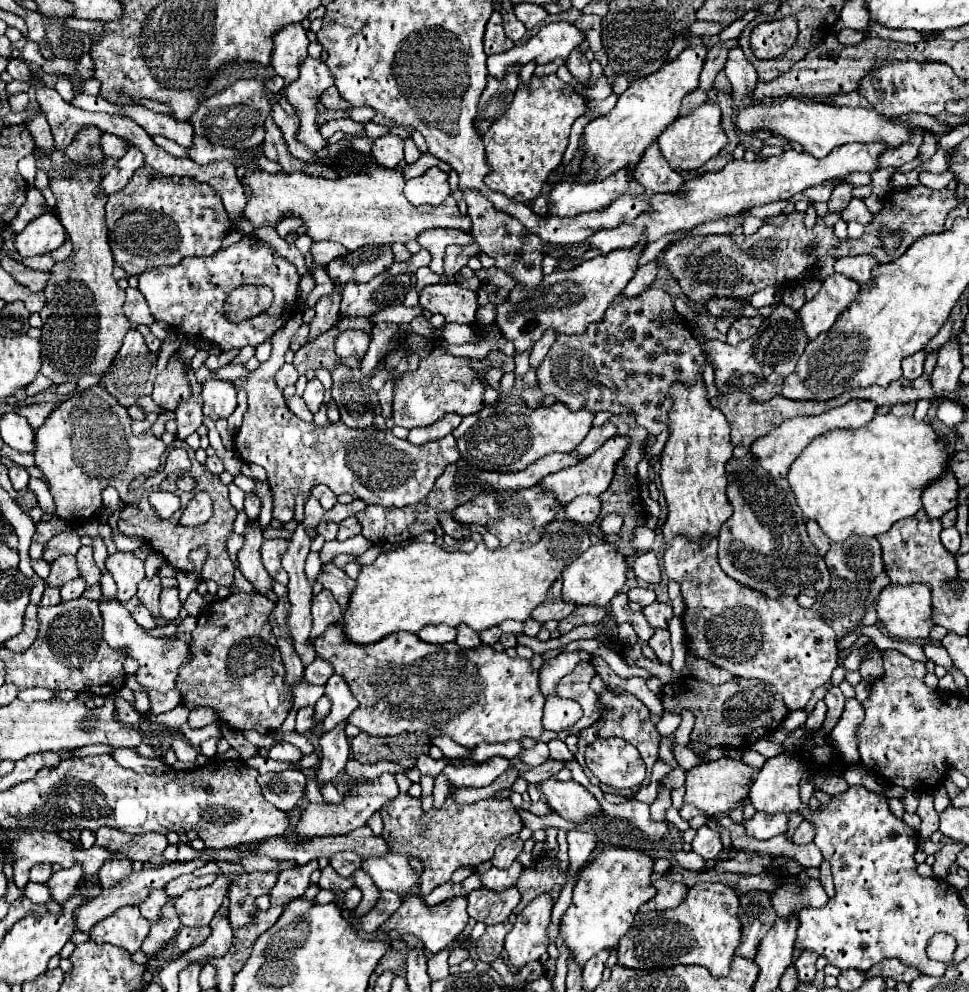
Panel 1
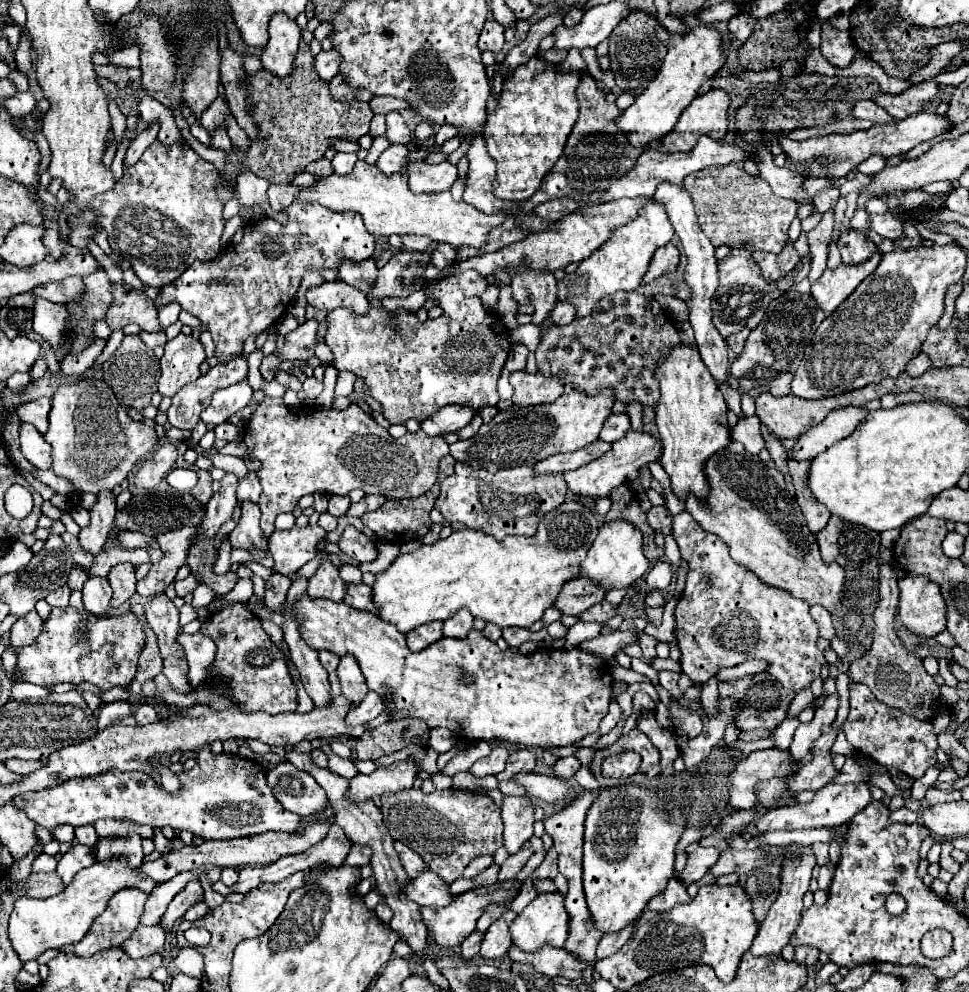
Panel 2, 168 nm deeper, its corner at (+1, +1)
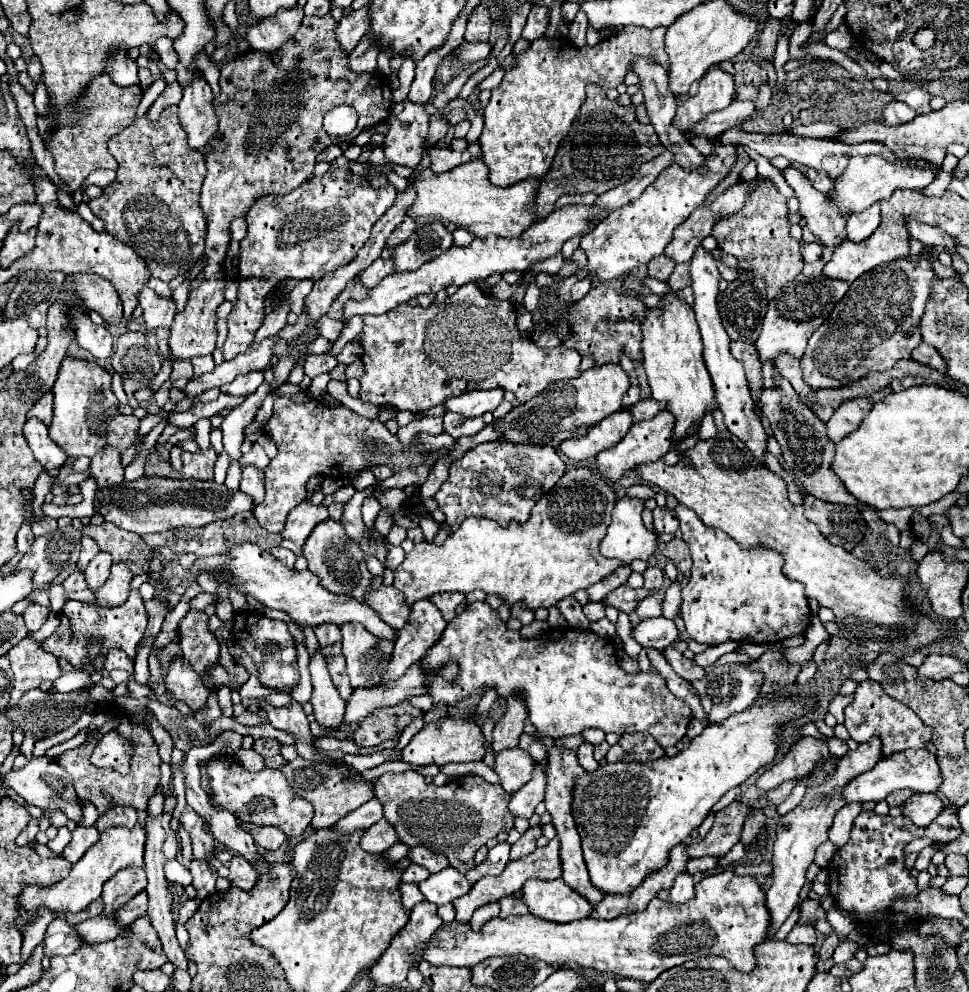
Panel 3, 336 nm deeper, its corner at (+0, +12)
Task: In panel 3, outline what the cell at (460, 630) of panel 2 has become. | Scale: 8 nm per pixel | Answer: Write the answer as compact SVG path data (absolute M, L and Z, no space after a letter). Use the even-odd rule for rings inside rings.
M454 592L454 594L434 594L434 596L430 596L430 602L444 614L444 618L450 622L454 616L456 616L456 608L458 608L458 604L462 604L462 602L466 602L464 600L464 594L460 594L460 592Z

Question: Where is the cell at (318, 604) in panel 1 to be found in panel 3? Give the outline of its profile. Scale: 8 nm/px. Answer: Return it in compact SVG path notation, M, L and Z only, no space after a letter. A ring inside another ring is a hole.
M324 520L320 522L314 532L308 536L306 540L306 546L302 546L304 550L304 558L308 560L308 570L314 572L318 578L320 578L320 584L328 590L328 592L334 592L334 594L352 594L354 598L362 600L364 602L364 594L366 594L366 588L370 588L372 584L372 574L366 566L366 558L364 558L364 552L360 550L360 546L356 542L352 542L342 524L336 522L336 520ZM336 562L344 562L344 566L340 568L334 568L332 564Z

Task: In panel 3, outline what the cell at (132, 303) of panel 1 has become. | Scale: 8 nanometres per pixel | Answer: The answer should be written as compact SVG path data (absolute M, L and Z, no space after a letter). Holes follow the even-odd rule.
M144 288L140 292L140 306L144 310L142 318L144 318L144 324L154 330L154 328L160 328L160 326L170 326L172 320L174 320L174 314L176 314L176 306L174 306L174 300L172 298L164 298L164 296L158 296L154 290L150 288Z

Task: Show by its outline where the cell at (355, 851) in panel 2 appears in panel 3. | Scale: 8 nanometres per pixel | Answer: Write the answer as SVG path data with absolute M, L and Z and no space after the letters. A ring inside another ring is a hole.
M382 818L364 832L360 846L366 848L366 852L386 852L396 842L398 834L394 832L394 826L386 818Z

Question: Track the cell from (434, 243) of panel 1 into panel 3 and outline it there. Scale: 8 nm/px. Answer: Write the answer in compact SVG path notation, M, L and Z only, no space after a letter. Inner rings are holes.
M406 218L406 220L388 236L386 246L388 246L388 248L396 248L398 242L404 242L412 232L414 232L414 218Z

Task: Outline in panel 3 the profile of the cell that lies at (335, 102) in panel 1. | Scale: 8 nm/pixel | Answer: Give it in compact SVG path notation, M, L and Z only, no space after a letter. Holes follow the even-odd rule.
M364 36L354 48L354 52L348 54L350 68L354 72L376 72L378 70L376 56L378 56L378 48L374 48L374 44L370 44L370 40L366 40Z

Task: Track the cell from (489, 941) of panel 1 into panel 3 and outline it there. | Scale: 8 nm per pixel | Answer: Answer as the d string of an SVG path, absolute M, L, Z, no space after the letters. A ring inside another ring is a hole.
M506 896L506 898L500 900L500 906L502 906L500 918L512 916L512 914L514 914L514 916L522 916L522 914L528 914L528 912L530 912L520 896Z

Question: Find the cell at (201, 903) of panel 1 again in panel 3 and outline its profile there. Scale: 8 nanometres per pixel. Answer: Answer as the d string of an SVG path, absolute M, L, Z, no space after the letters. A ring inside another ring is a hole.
M234 856L230 860L230 882L240 890L250 890L258 882L258 874L246 860L242 860L242 856Z

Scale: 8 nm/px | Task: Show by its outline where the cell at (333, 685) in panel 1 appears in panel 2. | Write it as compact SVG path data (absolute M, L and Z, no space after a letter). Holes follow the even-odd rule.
M351 655L341 657L341 663L337 667L337 677L339 677L341 689L343 689L343 697L353 707L357 707L357 703L361 703L361 699L367 695L369 689L365 685L365 679L363 679L363 673L359 671L357 661Z

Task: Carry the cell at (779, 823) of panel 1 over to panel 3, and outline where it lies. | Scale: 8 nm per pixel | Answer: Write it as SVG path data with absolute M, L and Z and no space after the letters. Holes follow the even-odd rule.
M916 748L916 750L904 750L894 756L882 758L872 770L860 774L850 784L846 784L846 788L842 790L842 796L848 804L850 802L880 802L890 792L902 790L902 788L910 788L920 794L936 794L940 784L942 784L940 782L940 766L938 766L936 756L932 752L928 752L926 748Z

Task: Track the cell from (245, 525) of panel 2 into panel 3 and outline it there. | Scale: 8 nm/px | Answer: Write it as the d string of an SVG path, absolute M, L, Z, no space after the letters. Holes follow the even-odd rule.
M242 466L242 480L240 490L254 498L254 504L260 504L264 500L264 470L250 466Z

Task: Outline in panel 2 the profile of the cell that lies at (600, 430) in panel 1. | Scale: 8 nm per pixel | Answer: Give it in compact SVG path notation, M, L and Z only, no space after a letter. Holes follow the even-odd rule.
M625 413L609 415L609 419L605 421L605 425L601 429L599 439L607 441L607 443L613 443L615 439L621 439L629 429L631 429L631 423L629 423L629 417Z

